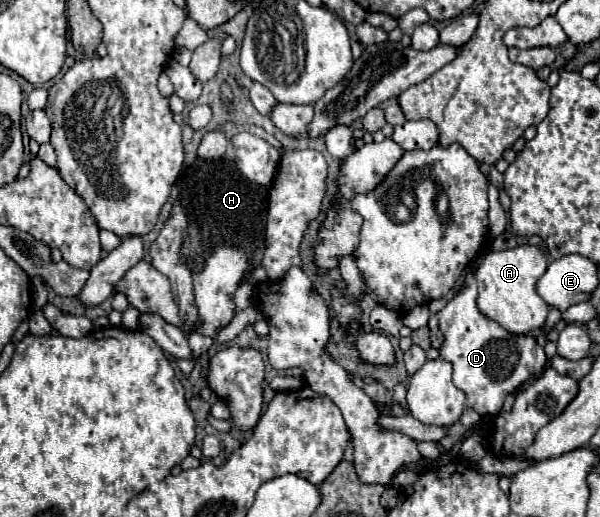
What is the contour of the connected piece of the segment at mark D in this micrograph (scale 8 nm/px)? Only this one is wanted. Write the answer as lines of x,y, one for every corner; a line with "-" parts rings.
473,271
465,275
461,291
437,313
439,329
445,335
441,357
453,363
453,383
467,395
467,407
479,415
495,415
501,411
505,397
531,381
547,365
543,347
529,335
505,331
495,321
481,315
477,309
477,281

